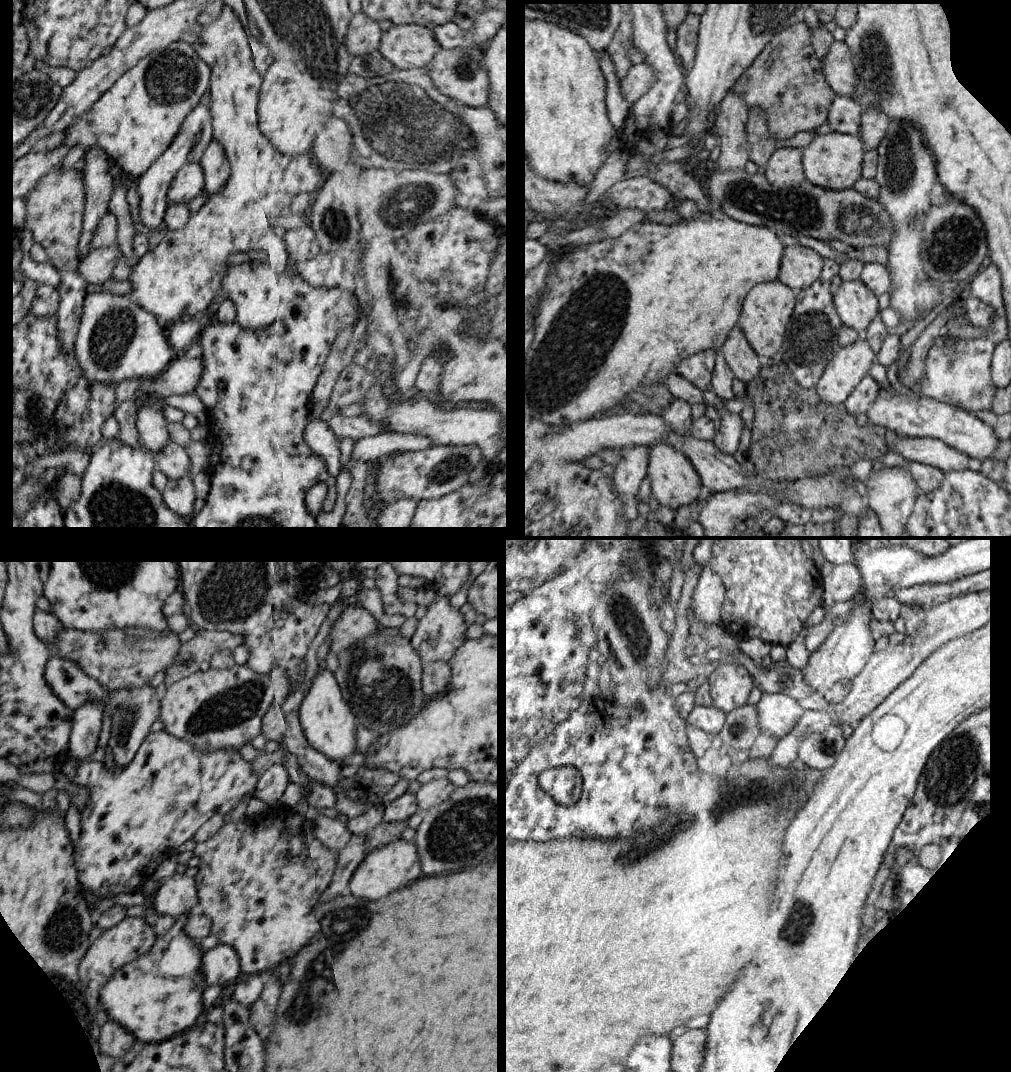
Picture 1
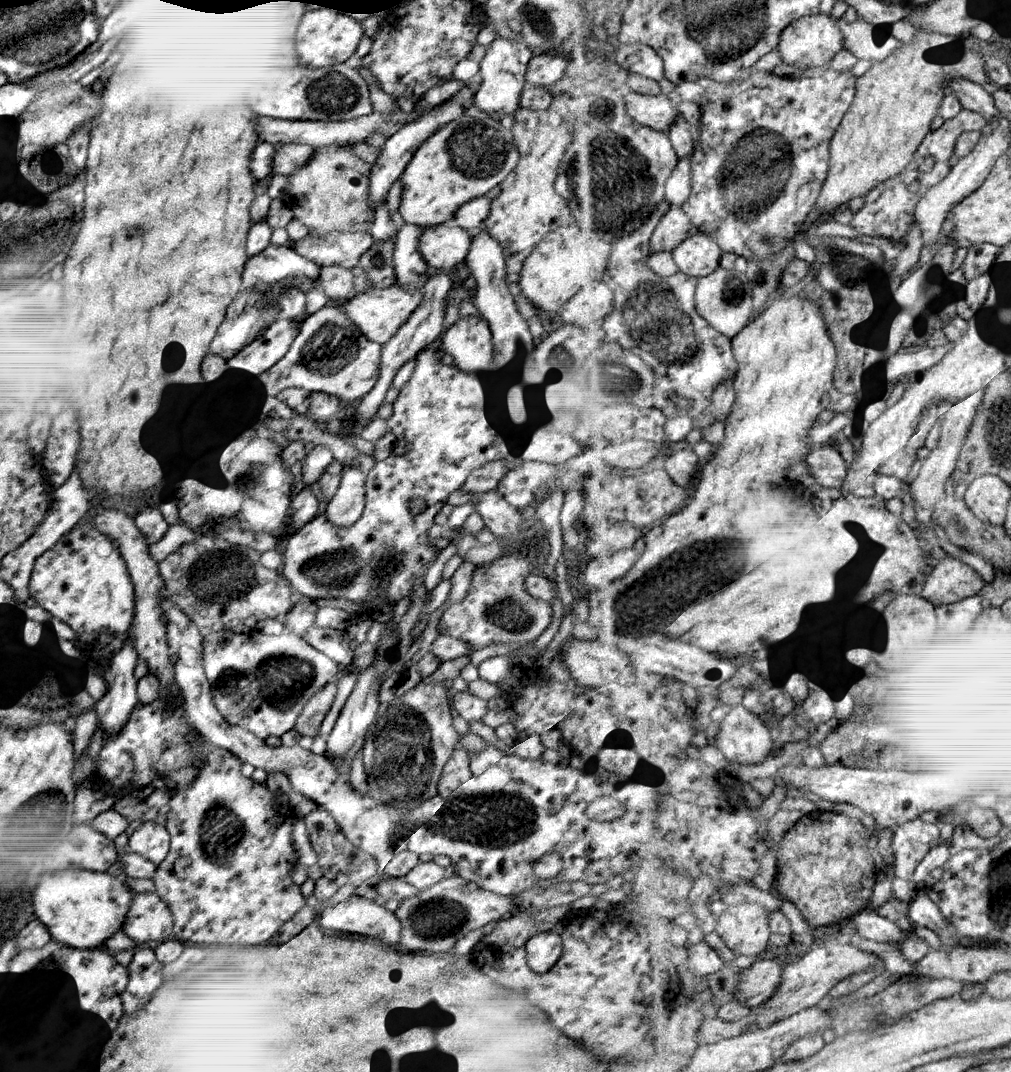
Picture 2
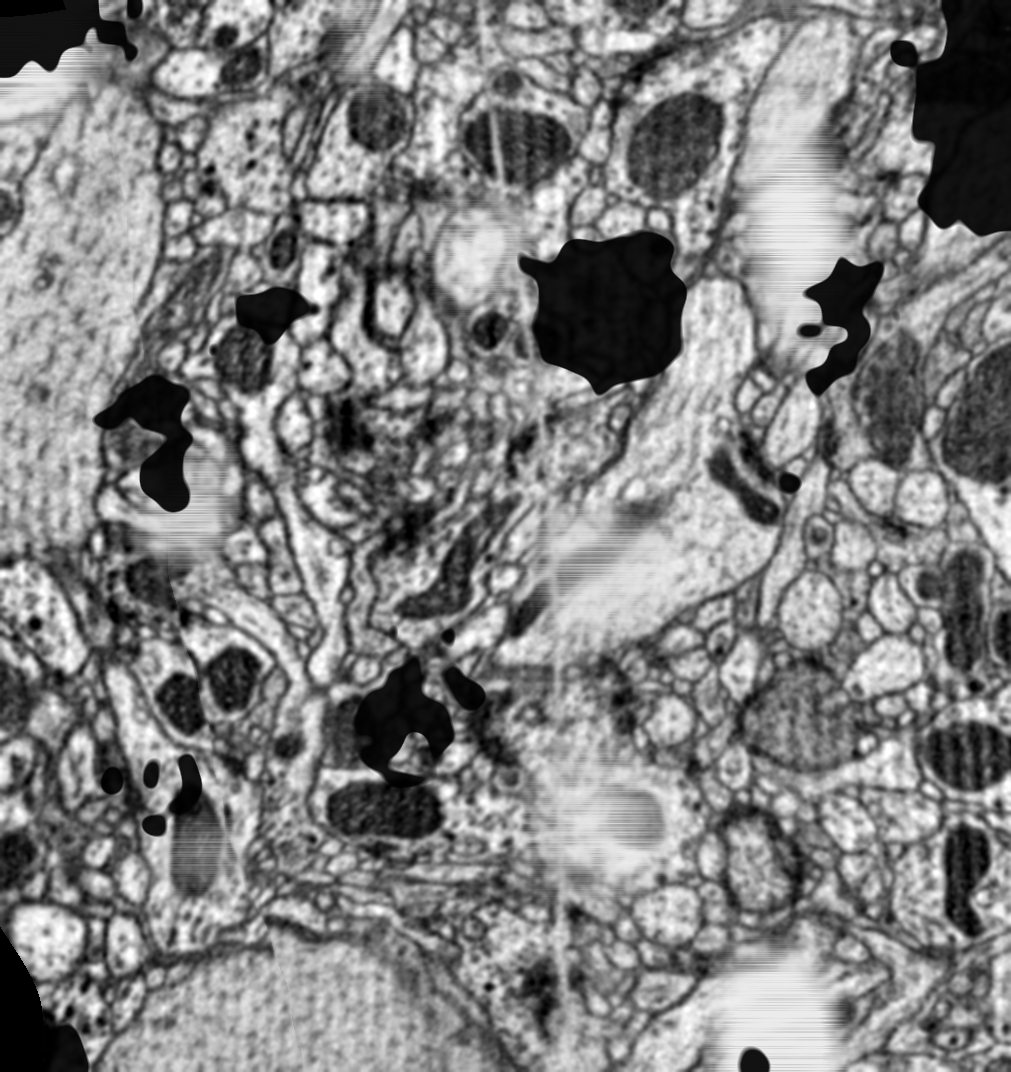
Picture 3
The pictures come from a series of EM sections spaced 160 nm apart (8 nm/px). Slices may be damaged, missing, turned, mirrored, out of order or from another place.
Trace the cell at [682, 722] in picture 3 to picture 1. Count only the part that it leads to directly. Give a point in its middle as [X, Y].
[676, 479]

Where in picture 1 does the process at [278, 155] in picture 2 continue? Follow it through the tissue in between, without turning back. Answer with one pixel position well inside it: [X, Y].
[136, 120]

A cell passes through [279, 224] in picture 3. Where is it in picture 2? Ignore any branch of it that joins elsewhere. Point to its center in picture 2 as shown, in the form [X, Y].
[376, 262]

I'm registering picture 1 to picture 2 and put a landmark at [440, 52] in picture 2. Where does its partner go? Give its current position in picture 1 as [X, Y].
[90, 13]

